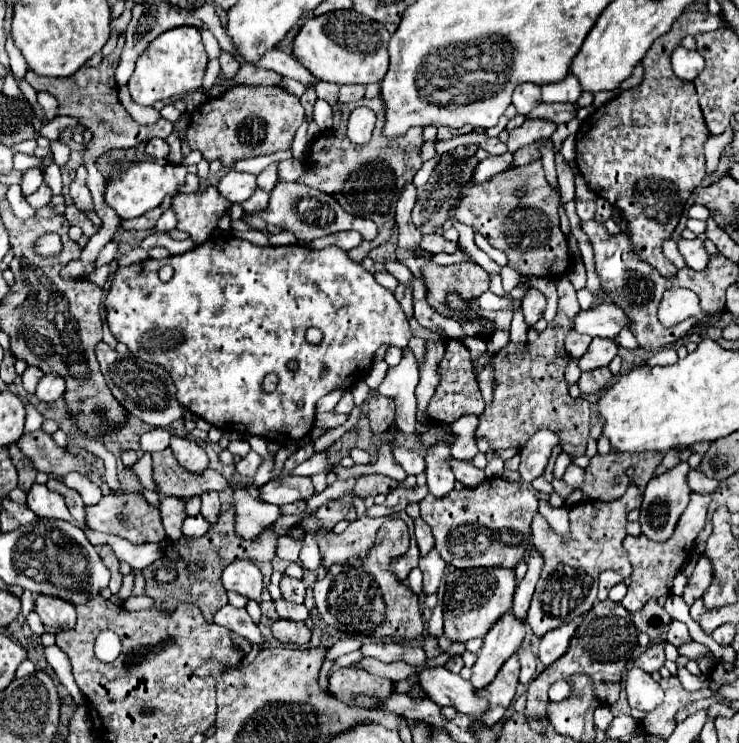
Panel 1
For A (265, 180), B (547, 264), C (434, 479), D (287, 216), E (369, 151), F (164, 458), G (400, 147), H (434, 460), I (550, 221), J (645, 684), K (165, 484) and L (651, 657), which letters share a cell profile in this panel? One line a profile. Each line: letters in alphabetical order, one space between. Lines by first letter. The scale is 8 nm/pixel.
A
B I
C H
D
E G
F K
J
L

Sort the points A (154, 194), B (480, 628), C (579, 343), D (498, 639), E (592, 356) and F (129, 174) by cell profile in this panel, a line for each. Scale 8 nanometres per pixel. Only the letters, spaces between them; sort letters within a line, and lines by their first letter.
A F
B
C
D
E

